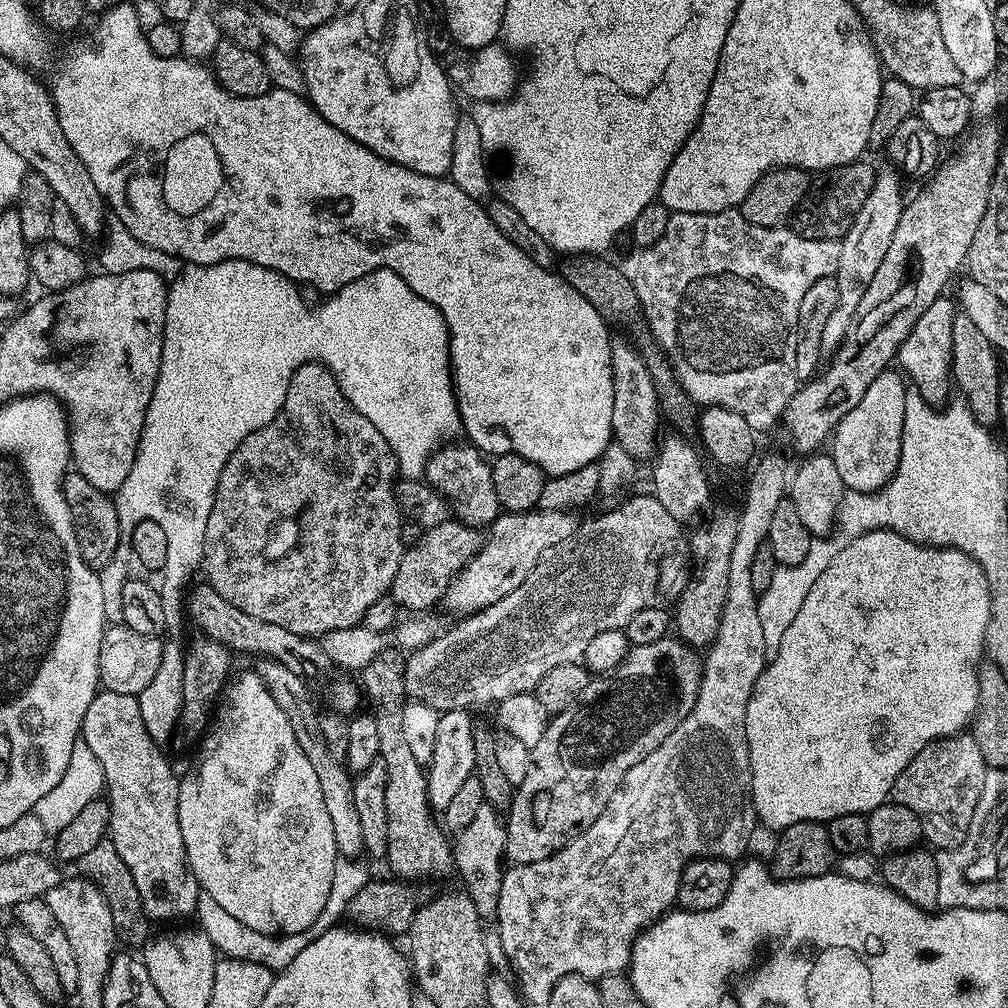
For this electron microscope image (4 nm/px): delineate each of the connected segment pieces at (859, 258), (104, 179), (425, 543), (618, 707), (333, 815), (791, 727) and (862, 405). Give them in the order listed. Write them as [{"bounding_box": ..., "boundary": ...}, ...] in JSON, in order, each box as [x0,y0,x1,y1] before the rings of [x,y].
[{"bounding_box":[822,171,902,354],"boundary":[[[881,171],[877,175],[876,184],[870,190],[866,202],[862,202],[862,210],[858,210],[850,230],[840,240],[838,270],[834,277],[838,290],[838,302],[836,312],[830,314],[830,319],[822,330],[822,353],[824,354],[831,354],[840,349],[840,343],[846,338],[846,330],[850,326],[854,310],[858,310],[858,302],[862,302],[862,294],[866,294],[866,286],[870,286],[870,278],[874,278],[882,258],[886,258],[890,238],[894,238],[894,230],[900,221],[902,203],[900,204],[899,178],[901,177],[895,171],[892,172]]]},{"bounding_box":[50,2,614,476],"boundary":[[[118,2],[112,8],[103,9],[100,21],[96,24],[96,45],[93,48],[84,48],[81,52],[76,52],[64,64],[64,69],[56,76],[56,81],[52,84],[52,92],[50,91],[50,100],[54,105],[56,121],[62,130],[62,134],[66,138],[66,142],[70,146],[70,150],[78,158],[78,162],[82,162],[82,166],[86,170],[86,174],[90,174],[90,182],[94,182],[94,186],[98,190],[98,194],[105,202],[105,205],[117,216],[119,227],[133,235],[140,243],[144,243],[146,247],[153,248],[156,251],[164,252],[166,255],[175,256],[183,261],[185,265],[190,264],[217,264],[218,262],[226,262],[227,260],[245,260],[251,264],[257,264],[263,268],[269,268],[272,272],[277,272],[280,276],[292,282],[296,286],[308,284],[311,280],[317,280],[316,288],[323,294],[331,294],[341,292],[351,280],[362,278],[366,274],[370,274],[379,268],[389,268],[394,270],[402,278],[402,282],[406,282],[406,286],[410,286],[410,290],[414,290],[414,294],[418,294],[426,302],[430,302],[430,306],[434,306],[442,314],[444,324],[448,328],[448,363],[452,374],[452,387],[456,394],[456,409],[460,412],[460,422],[462,425],[463,435],[466,437],[467,443],[471,447],[477,448],[481,454],[487,454],[489,457],[514,455],[526,458],[530,462],[534,462],[548,476],[561,476],[562,474],[570,474],[570,470],[580,470],[582,466],[587,464],[595,464],[609,451],[608,443],[613,443],[612,434],[612,415],[614,414],[614,382],[612,381],[612,340],[608,336],[608,328],[604,325],[602,312],[591,304],[582,294],[575,291],[572,285],[563,276],[555,276],[552,268],[543,268],[534,263],[526,254],[522,254],[522,250],[518,250],[516,246],[508,238],[506,234],[502,234],[502,230],[498,230],[498,226],[488,216],[487,211],[477,201],[472,200],[466,194],[462,194],[462,190],[458,190],[458,186],[452,183],[451,179],[441,178],[439,176],[423,176],[410,168],[403,168],[397,164],[390,163],[389,160],[383,160],[378,154],[374,154],[366,146],[362,146],[358,142],[354,142],[354,138],[350,138],[346,134],[342,134],[342,130],[338,130],[334,126],[330,126],[330,122],[326,122],[322,117],[317,115],[315,109],[308,105],[296,92],[287,92],[281,88],[272,88],[265,96],[231,96],[223,86],[216,80],[216,74],[212,71],[207,63],[198,60],[189,60],[180,56],[172,58],[160,58],[150,48],[145,36],[145,25],[140,25],[140,16],[136,13],[136,8],[132,4],[124,4]]]},{"bounding_box":[390,518,482,614],"boundary":[[[449,518],[446,522],[427,529],[422,538],[418,538],[418,542],[405,547],[398,574],[394,574],[390,589],[390,595],[396,599],[401,609],[408,611],[409,608],[409,613],[424,614],[435,609],[432,607],[447,597],[452,581],[481,550],[482,536],[476,532],[479,531],[473,525]]]},{"bounding_box":[504,656,702,865],"boundary":[[[682,656],[676,664],[681,668],[680,674],[672,678],[676,688],[670,689],[661,698],[660,704],[656,700],[650,701],[644,712],[640,708],[624,709],[624,703],[632,704],[643,696],[654,695],[656,684],[650,677],[635,676],[634,673],[628,672],[623,680],[619,674],[600,674],[589,679],[587,686],[572,701],[569,708],[564,708],[549,719],[542,738],[538,738],[536,745],[531,748],[530,770],[526,770],[526,778],[522,778],[522,782],[515,785],[512,802],[506,809],[504,855],[509,865],[542,862],[542,858],[550,858],[576,836],[594,826],[594,822],[598,822],[598,814],[606,810],[606,802],[614,798],[614,790],[618,790],[630,766],[638,766],[638,762],[642,762],[646,754],[658,750],[658,746],[662,746],[662,742],[670,736],[678,722],[682,722],[682,718],[696,701],[702,668],[692,656]]]},{"bounding_box":[256,659,364,857],"boundary":[[[261,659],[256,671],[266,682],[267,688],[271,692],[278,706],[290,721],[290,728],[294,732],[294,738],[298,741],[298,746],[302,749],[302,754],[309,759],[310,766],[313,767],[314,774],[318,777],[318,786],[321,787],[322,798],[325,799],[326,810],[329,811],[330,822],[333,823],[334,836],[337,851],[344,857],[354,856],[359,851],[363,851],[364,835],[362,834],[361,823],[358,819],[357,807],[354,806],[352,794],[352,778],[345,765],[333,758],[322,740],[320,714],[316,712],[315,706],[308,700],[302,698],[306,690],[301,686],[298,677],[299,673],[290,670],[274,659]]]},{"bounding_box":[746,528,990,830],"boundary":[[[876,528],[872,532],[864,532],[860,536],[852,536],[849,544],[845,548],[840,548],[832,556],[832,561],[828,565],[820,568],[818,578],[814,586],[810,586],[810,594],[806,594],[806,602],[802,602],[802,610],[798,610],[798,615],[794,617],[794,622],[782,634],[782,642],[775,652],[771,653],[770,659],[765,663],[762,674],[750,694],[750,702],[746,706],[746,742],[750,750],[750,770],[752,771],[752,805],[756,808],[756,815],[759,823],[765,828],[773,830],[783,830],[794,826],[798,822],[807,820],[818,820],[827,822],[838,818],[838,814],[867,814],[876,809],[879,804],[885,803],[889,799],[894,782],[906,766],[915,756],[926,746],[930,746],[935,740],[947,740],[949,736],[959,736],[971,725],[976,718],[976,710],[980,707],[980,670],[982,661],[986,656],[984,639],[986,630],[990,622],[990,594],[986,586],[986,576],[978,562],[970,554],[966,554],[957,548],[942,548],[931,544],[918,544],[908,536],[903,536],[901,532],[893,532],[890,528]]]},{"bounding_box":[830,371,906,492],"boundary":[[[880,371],[862,400],[842,422],[838,422],[836,431],[830,437],[830,455],[834,466],[838,466],[838,478],[841,485],[850,492],[877,492],[896,472],[896,463],[900,457],[900,434],[902,432],[902,414],[906,404],[905,377],[899,371]]]}]

